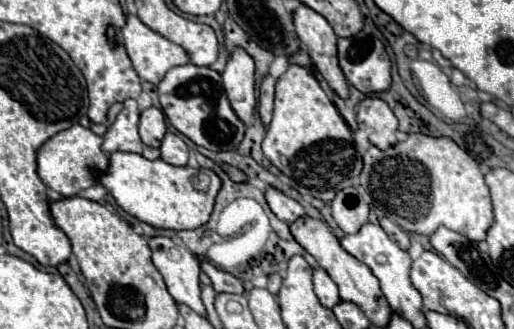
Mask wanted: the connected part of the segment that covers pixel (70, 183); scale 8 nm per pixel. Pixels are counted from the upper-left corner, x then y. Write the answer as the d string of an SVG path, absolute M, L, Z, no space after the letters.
M73 125L49 141L45 141L37 151L37 173L43 179L47 187L53 191L73 197L81 189L89 189L93 185L99 185L99 175L103 175L109 169L109 155L101 151L103 137L95 135L91 129L85 129L81 125Z

